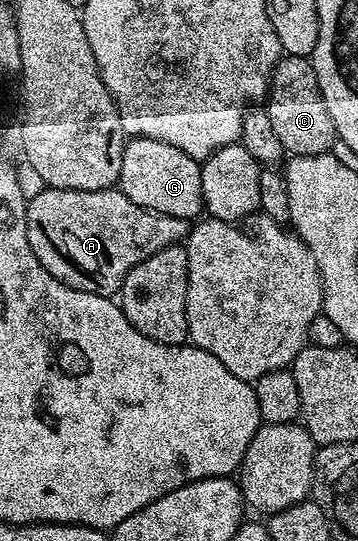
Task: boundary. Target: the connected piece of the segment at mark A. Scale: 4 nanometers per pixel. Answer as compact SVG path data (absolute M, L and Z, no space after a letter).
M120 188L99 191L50 189L28 198L27 239L35 259L67 287L113 297L126 275L155 251L180 245L188 238L190 222L131 203Z

